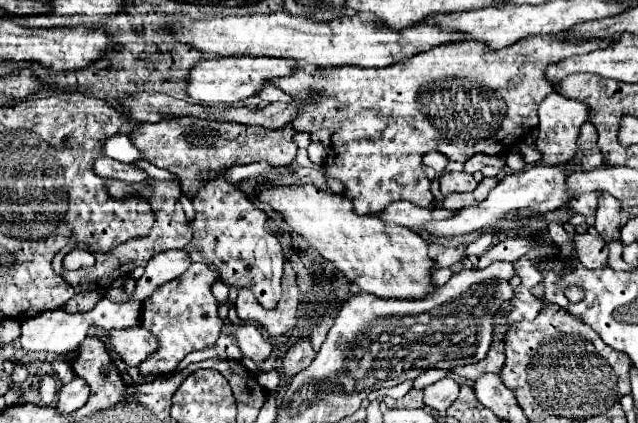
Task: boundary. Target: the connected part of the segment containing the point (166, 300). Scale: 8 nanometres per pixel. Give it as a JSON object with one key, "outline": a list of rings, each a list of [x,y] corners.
{"outline":[[[192,263],[180,277],[158,285],[156,291],[142,303],[140,325],[158,337],[158,349],[142,361],[142,365],[138,365],[142,377],[170,373],[188,353],[216,345],[222,319],[218,317],[218,301],[210,289],[218,277],[218,269],[212,269],[206,263]]]}

